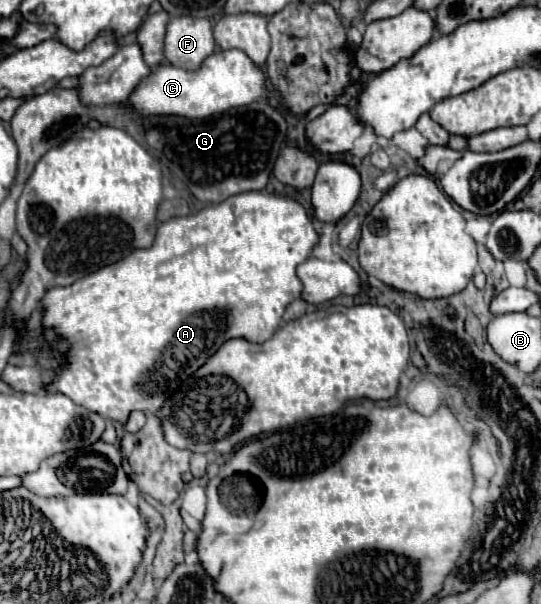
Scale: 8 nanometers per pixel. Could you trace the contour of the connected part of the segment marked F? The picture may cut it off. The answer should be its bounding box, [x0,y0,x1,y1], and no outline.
[165,18,213,70]

